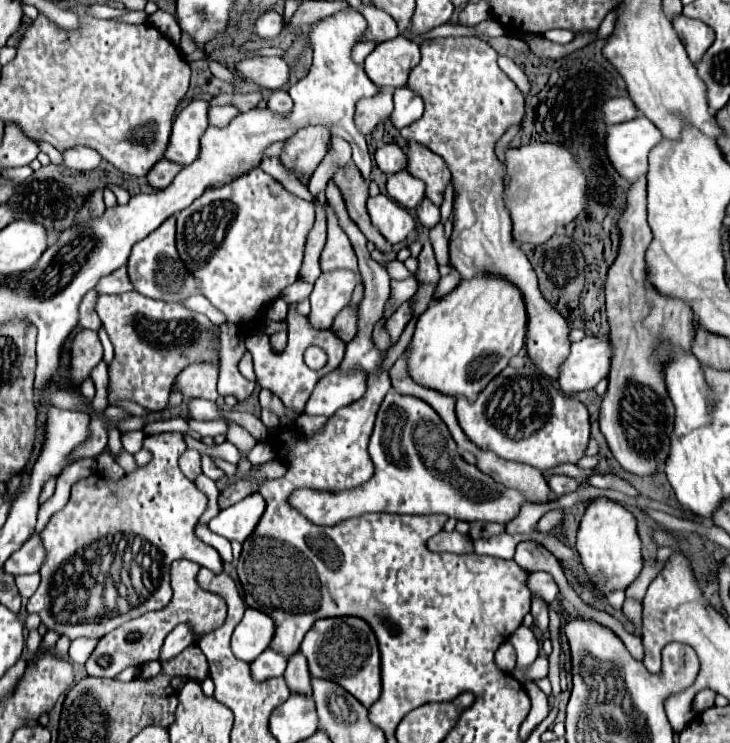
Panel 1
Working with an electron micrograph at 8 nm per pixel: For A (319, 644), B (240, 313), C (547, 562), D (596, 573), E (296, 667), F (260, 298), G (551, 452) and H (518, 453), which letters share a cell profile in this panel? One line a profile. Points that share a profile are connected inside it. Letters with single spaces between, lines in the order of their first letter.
A
B F
C
D
E
G H

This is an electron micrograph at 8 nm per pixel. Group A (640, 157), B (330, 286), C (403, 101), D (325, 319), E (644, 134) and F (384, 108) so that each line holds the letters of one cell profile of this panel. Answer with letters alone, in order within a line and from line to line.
A E
B D
C
F

